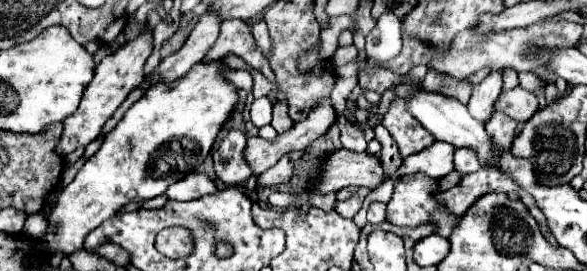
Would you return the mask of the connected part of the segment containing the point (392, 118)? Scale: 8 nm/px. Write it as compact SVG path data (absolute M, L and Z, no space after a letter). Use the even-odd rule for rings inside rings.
M396 97L392 101L388 113L382 119L382 125L388 129L388 133L396 141L402 157L414 155L434 143L434 137L408 113L402 97Z

